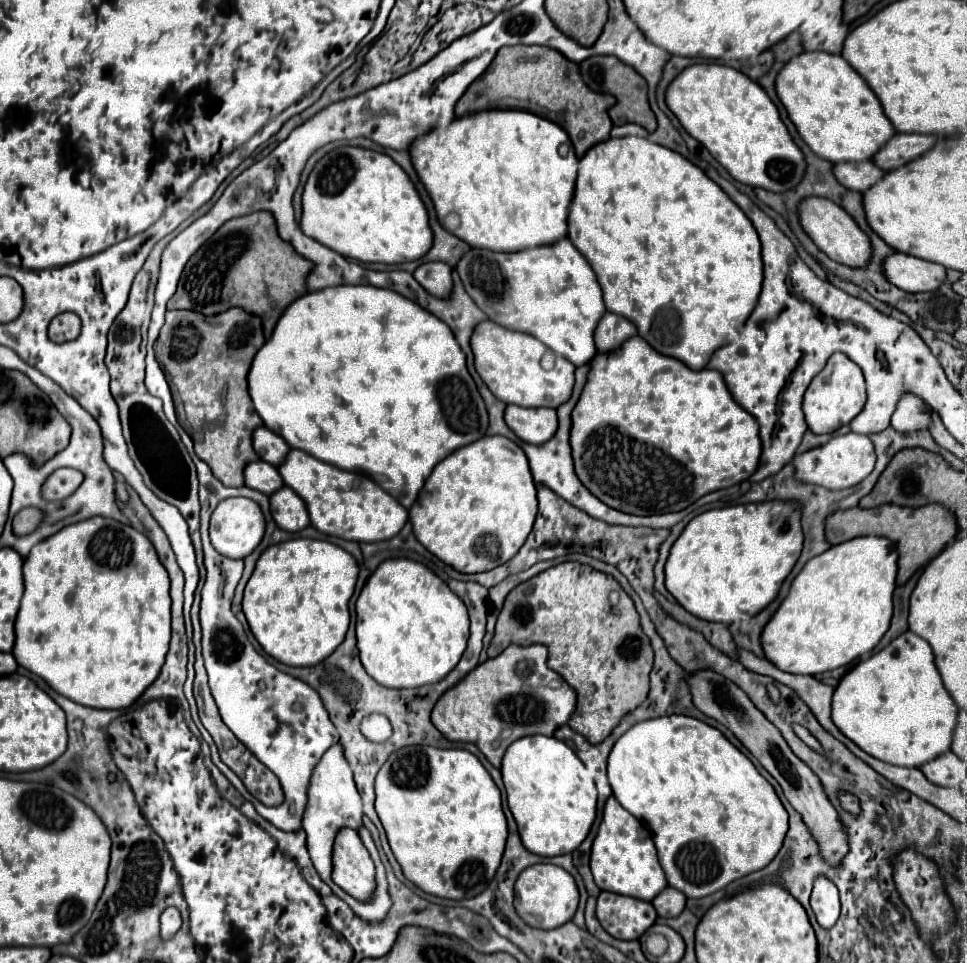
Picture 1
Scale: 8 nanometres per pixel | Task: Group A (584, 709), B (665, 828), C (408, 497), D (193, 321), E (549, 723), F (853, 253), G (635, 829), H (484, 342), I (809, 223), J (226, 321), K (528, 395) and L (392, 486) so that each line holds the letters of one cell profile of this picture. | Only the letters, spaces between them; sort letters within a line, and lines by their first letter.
A
B
C L
D J
E
F I
G
H K

